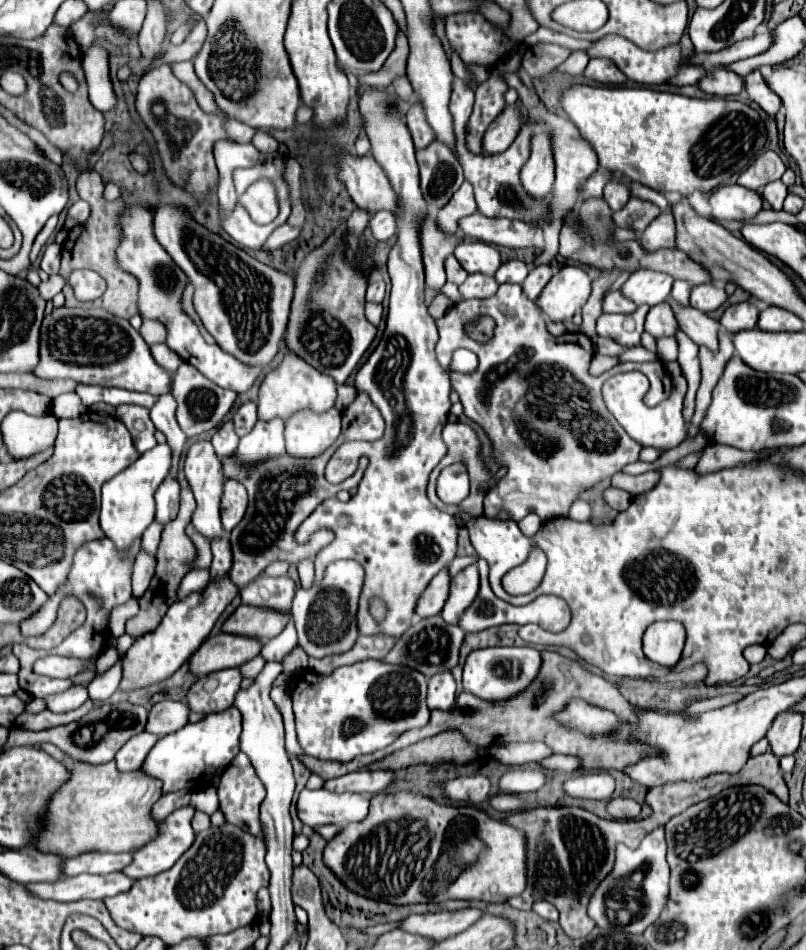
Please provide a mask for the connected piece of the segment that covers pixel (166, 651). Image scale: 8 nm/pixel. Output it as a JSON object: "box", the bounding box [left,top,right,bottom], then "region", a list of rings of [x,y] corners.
{"box":[121,574,239,690],"region":[[[229,574],[219,576],[217,580],[209,580],[201,592],[191,592],[185,598],[177,600],[165,614],[163,622],[155,632],[139,638],[123,658],[123,680],[121,690],[145,688],[155,682],[169,678],[179,666],[187,662],[187,658],[201,646],[201,642],[209,636],[217,618],[225,610],[225,606],[239,594],[239,588],[231,582]]]}

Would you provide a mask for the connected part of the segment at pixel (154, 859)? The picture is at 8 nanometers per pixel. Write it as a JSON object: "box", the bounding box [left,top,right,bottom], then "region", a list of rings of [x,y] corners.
{"box":[121,806,195,880],"region":[[[191,806],[177,808],[175,812],[171,812],[171,814],[163,820],[163,824],[159,824],[157,836],[155,836],[149,844],[145,844],[143,848],[135,848],[135,850],[131,852],[131,854],[133,854],[133,860],[131,860],[131,864],[125,866],[121,872],[123,872],[125,876],[129,876],[131,880],[139,880],[139,878],[155,876],[155,874],[159,874],[159,872],[169,870],[169,868],[181,858],[181,854],[193,844],[193,840],[195,840],[195,832],[193,832],[193,828],[191,828],[191,818],[193,818],[193,814],[195,814],[195,810],[193,810]]]}

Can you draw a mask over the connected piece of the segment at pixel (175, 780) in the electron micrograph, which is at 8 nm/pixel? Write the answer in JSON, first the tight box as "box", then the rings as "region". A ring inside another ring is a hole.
{"box":[141,708,241,794],"region":[[[227,708],[217,714],[207,714],[195,724],[187,724],[181,730],[157,740],[149,756],[145,758],[141,770],[163,782],[163,794],[187,790],[197,792],[213,782],[217,768],[225,768],[239,754],[241,736],[241,712],[237,708]]]}

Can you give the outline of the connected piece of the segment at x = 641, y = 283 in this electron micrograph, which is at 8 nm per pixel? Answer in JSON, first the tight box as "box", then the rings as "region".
{"box":[621,268,673,306],"region":[[[639,268],[631,274],[631,278],[621,286],[623,294],[629,296],[635,304],[655,306],[663,302],[673,286],[673,276],[649,268]]]}

